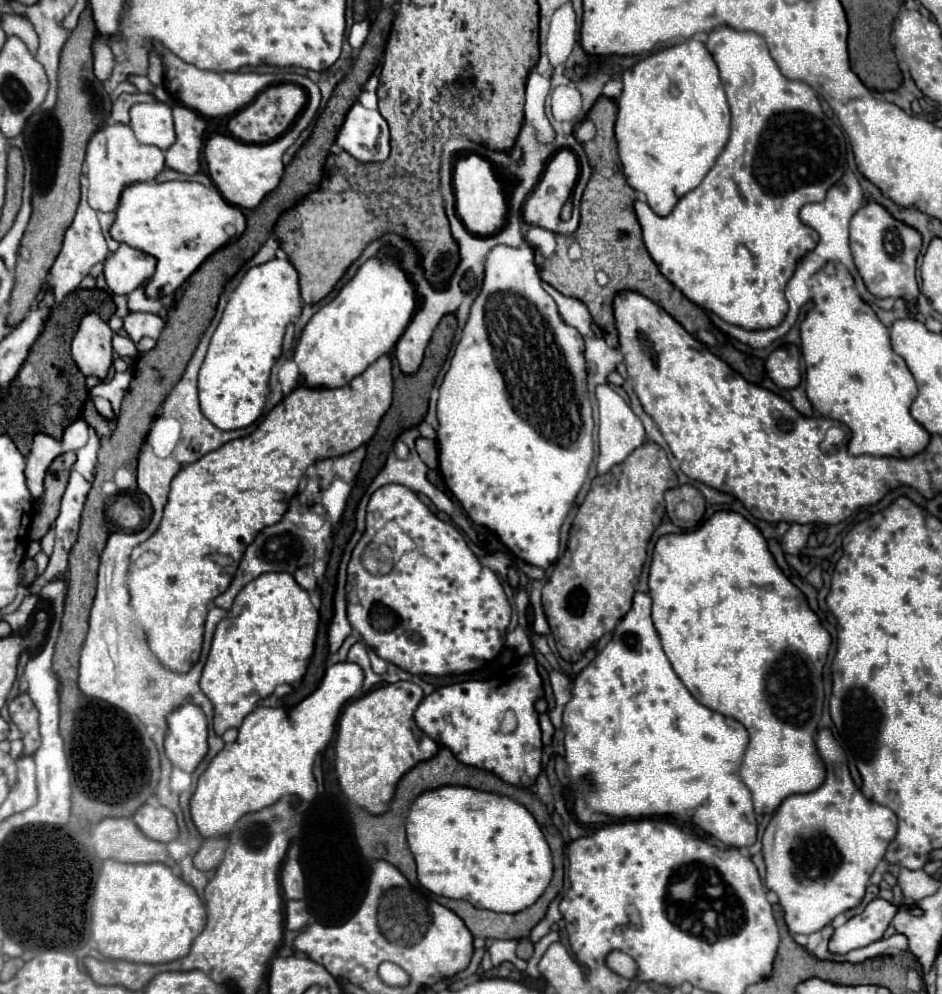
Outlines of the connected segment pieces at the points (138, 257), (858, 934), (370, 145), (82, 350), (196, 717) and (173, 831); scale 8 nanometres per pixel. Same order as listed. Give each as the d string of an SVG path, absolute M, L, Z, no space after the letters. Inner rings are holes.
M126 243L114 251L104 263L104 277L112 293L128 295L146 283L156 271L156 259Z
M872 899L860 915L848 919L838 927L830 939L832 953L848 953L858 947L866 947L884 937L890 921L900 911L900 905L894 905L886 899Z
M354 103L340 127L336 143L358 161L386 161L390 155L388 123L378 111Z
M96 313L86 315L72 341L72 357L86 377L106 379L112 367L114 331Z
M186 703L168 715L164 749L174 767L192 773L208 755L208 727L200 707Z
M142 805L136 813L134 813L134 823L138 823L140 831L154 839L154 841L174 841L178 837L178 823L176 823L176 815L166 809L166 807L152 807L152 805Z

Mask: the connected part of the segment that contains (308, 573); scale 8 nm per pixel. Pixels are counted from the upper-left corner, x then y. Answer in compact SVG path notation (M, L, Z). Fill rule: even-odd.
M302 567L302 571L298 571L298 575L294 575L294 579L304 591L308 591L308 593L316 591L316 577L312 573L312 567Z

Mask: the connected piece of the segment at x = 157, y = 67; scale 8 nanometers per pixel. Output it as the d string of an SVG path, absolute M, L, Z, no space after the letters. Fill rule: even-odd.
M150 51L148 53L148 79L150 79L150 83L154 83L154 85L160 85L162 83L162 75L164 75L164 69L162 69L162 59L154 53L154 51Z

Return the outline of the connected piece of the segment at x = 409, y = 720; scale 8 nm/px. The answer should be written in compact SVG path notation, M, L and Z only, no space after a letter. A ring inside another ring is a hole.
M398 681L354 699L340 717L336 739L338 783L352 803L374 815L388 809L400 777L418 761L426 761L438 751L438 745L416 727L412 717L422 697L424 693L416 683Z

